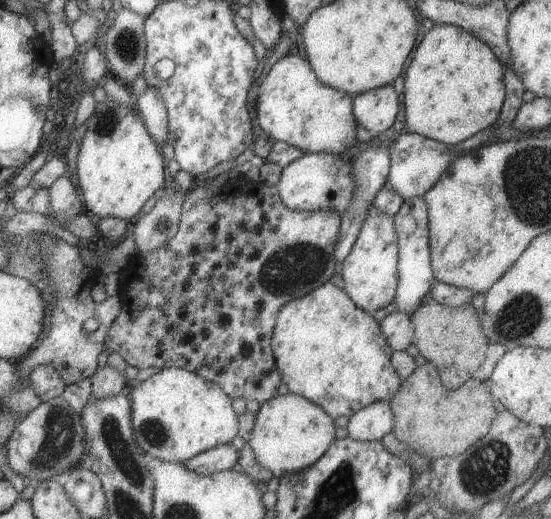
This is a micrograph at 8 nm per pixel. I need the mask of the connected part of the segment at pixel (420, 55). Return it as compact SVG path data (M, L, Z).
M433 25L418 42L412 62L404 72L402 98L407 130L436 142L454 145L488 129L498 120L504 102L503 76L501 62L487 44L459 26Z

